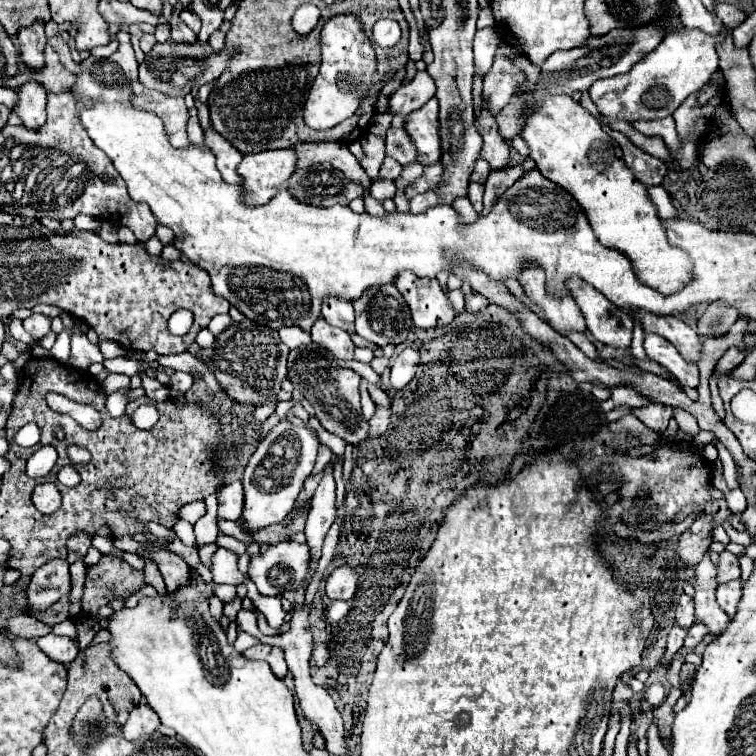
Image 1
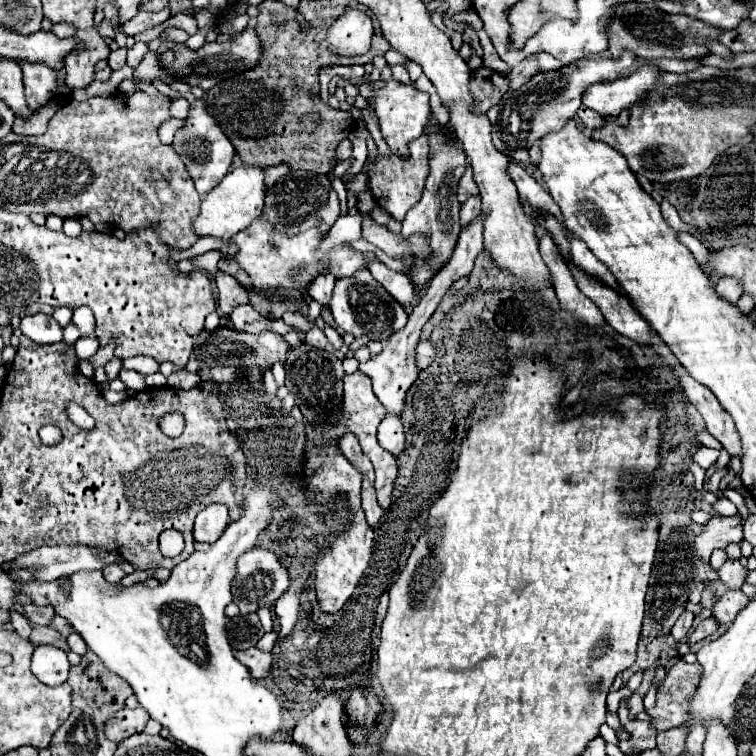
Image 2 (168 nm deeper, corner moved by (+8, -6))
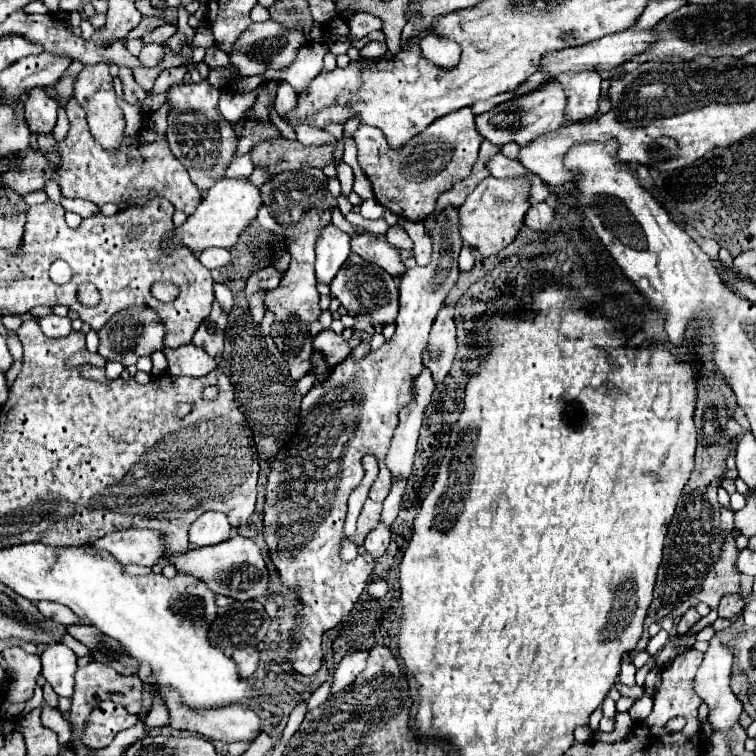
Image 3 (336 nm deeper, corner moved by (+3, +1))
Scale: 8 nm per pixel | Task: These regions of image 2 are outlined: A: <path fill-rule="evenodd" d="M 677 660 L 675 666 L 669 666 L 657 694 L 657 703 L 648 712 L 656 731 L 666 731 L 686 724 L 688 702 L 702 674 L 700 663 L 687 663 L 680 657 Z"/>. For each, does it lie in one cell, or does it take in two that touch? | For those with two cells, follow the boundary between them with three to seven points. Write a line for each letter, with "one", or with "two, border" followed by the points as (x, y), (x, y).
A: one

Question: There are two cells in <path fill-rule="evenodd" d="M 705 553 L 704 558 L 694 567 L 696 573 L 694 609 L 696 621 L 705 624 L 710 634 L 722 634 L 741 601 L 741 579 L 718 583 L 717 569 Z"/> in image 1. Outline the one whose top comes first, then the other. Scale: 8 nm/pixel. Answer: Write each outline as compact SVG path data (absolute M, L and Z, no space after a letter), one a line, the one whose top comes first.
M705 553L704 558L694 567L694 609L696 621L705 624L710 634L718 635L728 626L730 617L723 612L716 600L717 569L709 557L709 553Z
M741 579L732 580L732 582L718 583L716 589L716 600L719 607L723 609L729 617L735 615L737 603L741 601L742 587L744 583Z

